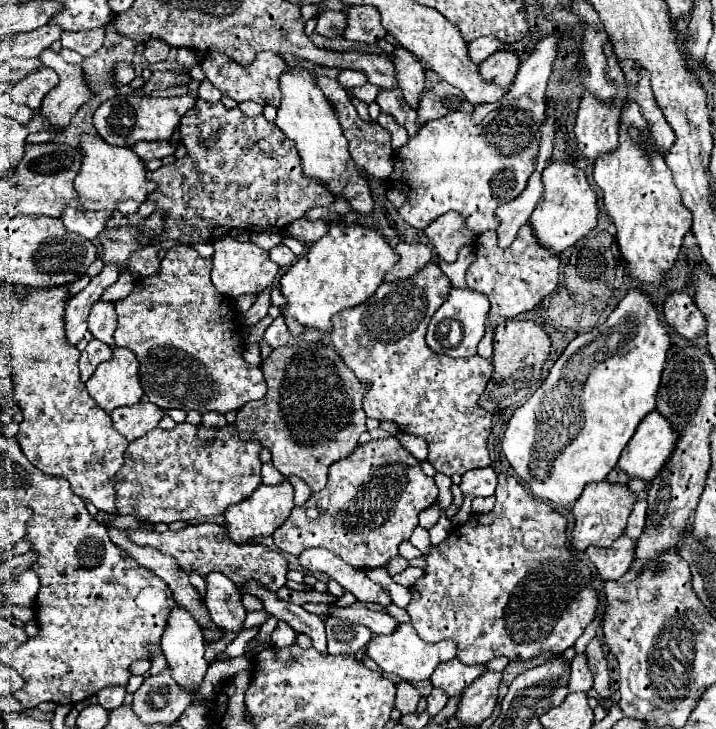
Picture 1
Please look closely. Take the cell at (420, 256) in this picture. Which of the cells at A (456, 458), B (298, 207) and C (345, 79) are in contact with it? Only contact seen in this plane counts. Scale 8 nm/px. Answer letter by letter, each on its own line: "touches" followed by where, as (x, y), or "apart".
A: touches (410, 275)
B: apart
C: apart

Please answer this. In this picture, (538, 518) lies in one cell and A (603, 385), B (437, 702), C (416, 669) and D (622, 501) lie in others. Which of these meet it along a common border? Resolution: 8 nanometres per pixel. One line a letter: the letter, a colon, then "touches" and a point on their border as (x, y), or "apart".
A: touches (530, 490)
B: apart
C: touches (434, 642)
D: touches (573, 547)

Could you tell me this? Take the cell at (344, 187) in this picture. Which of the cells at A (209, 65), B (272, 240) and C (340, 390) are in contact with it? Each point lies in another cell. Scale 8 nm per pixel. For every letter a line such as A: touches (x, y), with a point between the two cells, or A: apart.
A: touches (278, 87)
B: apart
C: apart

